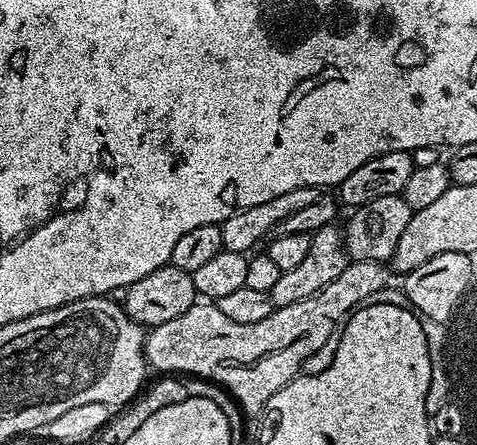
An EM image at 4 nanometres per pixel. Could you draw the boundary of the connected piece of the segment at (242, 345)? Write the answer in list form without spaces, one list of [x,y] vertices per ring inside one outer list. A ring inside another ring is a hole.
[[[348,262],[345,273],[325,285],[321,293],[313,293],[313,297],[305,297],[305,301],[294,305],[277,307],[269,317],[253,321],[253,325],[241,325],[241,321],[225,317],[214,302],[196,302],[181,317],[150,328],[143,345],[148,368],[159,371],[155,373],[182,373],[210,380],[229,392],[244,416],[259,417],[269,397],[300,374],[302,367],[299,366],[306,359],[313,358],[327,342],[332,342],[344,320],[360,305],[374,300],[378,291],[386,289],[387,275],[389,271],[384,264]]]

